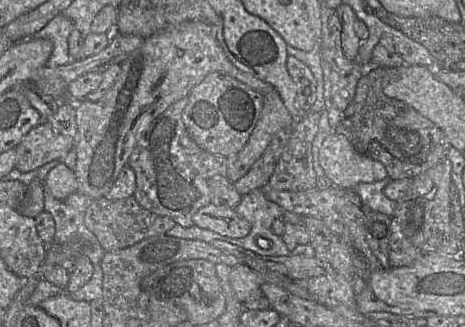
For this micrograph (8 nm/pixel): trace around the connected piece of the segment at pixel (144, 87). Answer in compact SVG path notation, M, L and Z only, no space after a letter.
M199 20L185 21L145 38L120 66L121 70L114 84L101 99L97 101L82 99L75 104L77 133L74 137L76 166L73 171L78 182L77 192L92 199L103 197L108 192L121 169L128 163L138 139L150 123L172 103L187 97L193 87L209 73L215 71L227 73L262 95L275 89L270 83L237 68L217 40L216 25Z

